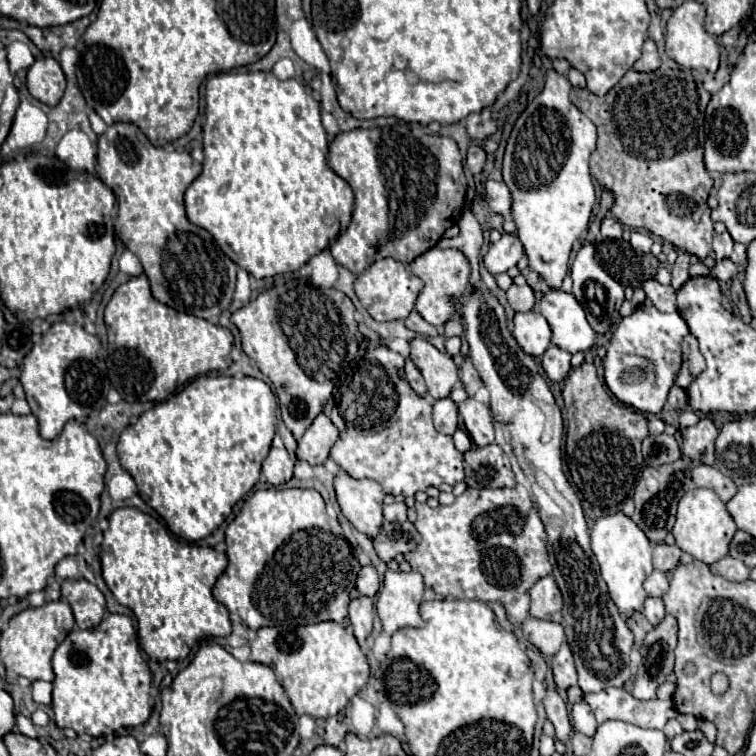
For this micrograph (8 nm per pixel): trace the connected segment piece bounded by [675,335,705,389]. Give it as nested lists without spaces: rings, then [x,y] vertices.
[[[687,335],[683,339],[683,367],[677,375],[677,385],[687,389],[695,379],[697,375],[705,369],[705,359],[703,355],[699,353],[699,345],[697,345],[697,339],[693,335]]]

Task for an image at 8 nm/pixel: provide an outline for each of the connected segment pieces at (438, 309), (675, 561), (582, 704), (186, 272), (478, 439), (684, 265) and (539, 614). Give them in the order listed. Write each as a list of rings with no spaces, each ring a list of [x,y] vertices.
[[[433,247],[433,249],[425,251],[423,255],[419,255],[411,263],[411,271],[425,283],[423,291],[417,297],[415,309],[419,311],[419,315],[427,323],[431,323],[435,327],[445,325],[451,319],[451,315],[457,311],[457,303],[459,303],[461,295],[469,287],[469,275],[471,275],[469,259],[459,249],[439,249],[439,247]]]
[[[657,543],[653,547],[653,567],[669,573],[679,565],[679,557],[681,557],[681,549],[677,545],[665,545],[665,543]]]
[[[579,701],[573,705],[571,709],[571,723],[575,727],[575,731],[587,735],[587,737],[593,737],[595,735],[595,729],[597,729],[597,721],[595,721],[595,715],[589,707],[587,701]]]
[[[117,121],[111,127],[107,127],[107,131],[97,139],[95,171],[103,179],[103,183],[107,183],[115,191],[117,205],[119,205],[117,221],[121,225],[119,239],[125,243],[129,251],[133,251],[141,259],[145,275],[149,277],[151,283],[153,297],[177,311],[191,313],[201,319],[209,319],[213,315],[219,315],[223,309],[227,309],[235,291],[237,267],[217,251],[213,237],[205,229],[199,229],[197,225],[189,223],[183,207],[185,189],[201,173],[201,163],[193,161],[191,155],[185,151],[179,153],[179,151],[165,151],[163,147],[155,147],[149,143],[149,139],[141,133],[137,125]]]
[[[467,397],[463,403],[459,403],[459,415],[463,417],[467,433],[475,445],[483,447],[495,441],[491,411],[485,403],[479,403],[473,397]]]
[[[677,251],[677,261],[673,263],[671,267],[671,275],[673,275],[673,281],[671,281],[671,287],[673,289],[679,289],[687,279],[689,279],[689,253],[685,251]]]
[[[551,575],[539,579],[529,591],[531,595],[531,615],[537,619],[547,619],[561,623],[563,621],[563,597]]]

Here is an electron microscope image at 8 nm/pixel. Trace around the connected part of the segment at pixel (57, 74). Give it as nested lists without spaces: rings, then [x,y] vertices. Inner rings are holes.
[[[51,55],[35,59],[35,63],[27,69],[27,89],[45,105],[59,103],[65,91],[65,75],[61,65]]]

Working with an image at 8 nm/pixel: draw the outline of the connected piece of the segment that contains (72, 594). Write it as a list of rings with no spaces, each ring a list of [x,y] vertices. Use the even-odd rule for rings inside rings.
[[[67,579],[61,583],[61,595],[71,605],[79,629],[97,627],[105,615],[103,593],[87,579]]]

